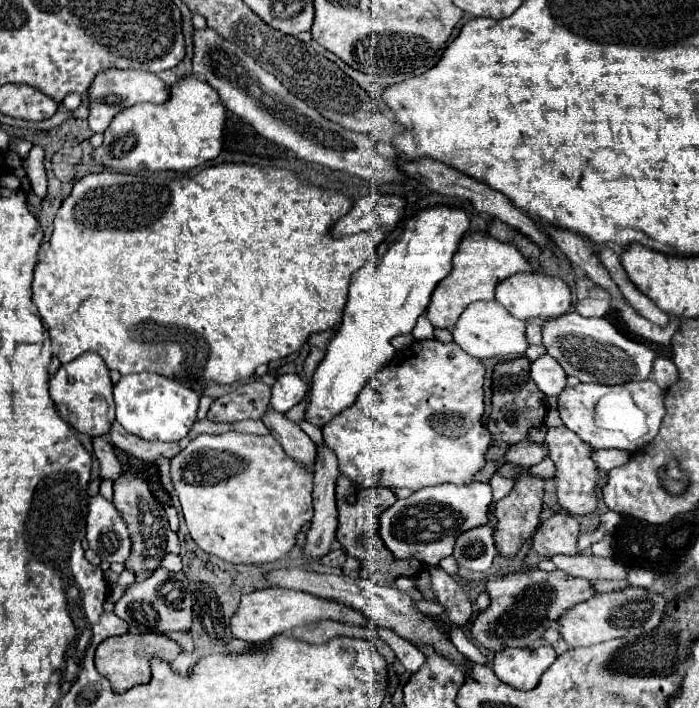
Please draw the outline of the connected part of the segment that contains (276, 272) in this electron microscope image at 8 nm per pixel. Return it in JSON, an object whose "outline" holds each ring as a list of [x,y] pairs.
{"outline":[[[221,163],[221,165],[211,165],[211,167],[205,167],[203,171],[199,171],[197,175],[185,175],[185,177],[173,177],[173,179],[165,179],[165,177],[153,177],[153,175],[131,175],[131,173],[111,173],[111,171],[103,171],[103,173],[91,173],[91,175],[85,175],[81,181],[75,183],[71,195],[63,201],[61,209],[57,211],[57,217],[55,217],[55,229],[53,229],[53,235],[51,235],[51,241],[49,241],[49,247],[45,249],[43,257],[41,257],[41,265],[37,263],[35,267],[35,279],[33,279],[33,303],[35,307],[39,309],[39,315],[43,317],[47,329],[49,329],[49,335],[51,335],[51,343],[53,343],[53,355],[59,357],[61,363],[69,363],[73,361],[75,357],[79,357],[81,353],[85,351],[95,351],[103,357],[105,365],[109,369],[117,369],[121,375],[131,375],[131,373],[143,373],[143,371],[149,371],[149,373],[157,373],[157,375],[165,375],[165,377],[171,377],[171,379],[177,379],[177,381],[187,381],[187,385],[191,385],[193,381],[199,381],[203,379],[205,383],[211,383],[211,381],[217,381],[217,383],[235,383],[235,381],[243,381],[247,379],[249,375],[255,373],[255,369],[261,365],[261,363],[269,363],[269,361],[275,361],[275,359],[283,359],[291,353],[295,353],[311,333],[317,333],[317,331],[329,331],[329,329],[337,329],[339,327],[339,321],[341,321],[341,315],[343,315],[343,307],[345,307],[345,301],[347,301],[347,289],[349,289],[349,281],[351,281],[351,275],[361,269],[365,265],[365,255],[373,255],[375,249],[381,245],[381,241],[385,239],[387,231],[383,227],[377,227],[373,231],[365,231],[365,233],[357,233],[357,235],[349,235],[349,237],[339,237],[335,239],[331,235],[331,225],[345,213],[349,213],[353,207],[353,199],[341,191],[335,191],[335,189],[323,189],[323,187],[315,187],[303,179],[299,179],[299,175],[295,171],[289,171],[289,169],[283,169],[283,167],[265,167],[265,165],[251,165],[251,163]]]}

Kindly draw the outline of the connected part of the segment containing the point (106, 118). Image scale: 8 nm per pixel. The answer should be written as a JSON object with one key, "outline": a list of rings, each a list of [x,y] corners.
{"outline":[[[107,69],[97,73],[91,89],[87,91],[89,103],[89,127],[93,133],[103,133],[113,117],[137,103],[163,103],[167,99],[167,85],[153,73],[147,71],[123,71],[123,69]]]}

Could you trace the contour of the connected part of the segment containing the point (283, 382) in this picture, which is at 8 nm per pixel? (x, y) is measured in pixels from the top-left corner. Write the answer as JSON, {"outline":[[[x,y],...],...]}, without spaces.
{"outline":[[[285,373],[285,375],[277,377],[277,381],[273,385],[271,405],[277,411],[287,413],[293,405],[303,401],[305,393],[307,393],[307,383],[299,375],[295,375],[295,373]]]}

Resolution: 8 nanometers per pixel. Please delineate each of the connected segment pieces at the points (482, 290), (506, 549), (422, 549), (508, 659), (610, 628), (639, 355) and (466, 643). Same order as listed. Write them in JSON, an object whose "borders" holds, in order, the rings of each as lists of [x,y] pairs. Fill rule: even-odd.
{"borders":[[[[471,233],[467,235],[461,245],[459,251],[453,257],[453,271],[447,279],[443,279],[433,295],[431,295],[431,303],[427,307],[427,317],[433,323],[433,327],[441,327],[441,329],[453,329],[455,321],[459,319],[459,315],[465,311],[465,307],[473,301],[493,301],[495,299],[495,287],[497,283],[501,283],[503,279],[515,275],[515,273],[535,273],[539,269],[535,269],[523,255],[519,255],[515,245],[509,243],[501,243],[495,237],[491,237],[489,233]]],[[[527,471],[521,473],[515,479],[515,487],[513,491],[495,503],[495,509],[491,511],[491,515],[495,517],[495,531],[493,531],[493,539],[495,539],[495,547],[497,553],[501,557],[517,557],[521,545],[535,533],[535,529],[539,527],[539,515],[541,515],[541,505],[543,505],[543,481],[537,477],[531,477]]],[[[473,481],[469,485],[437,485],[415,491],[407,499],[397,499],[393,507],[389,507],[381,515],[381,539],[387,549],[397,559],[415,557],[431,567],[437,567],[443,557],[453,553],[455,537],[467,529],[481,527],[489,523],[489,507],[493,503],[493,489],[489,483]],[[437,535],[437,539],[433,539]]],[[[541,645],[535,649],[501,649],[495,655],[495,675],[507,685],[531,691],[539,683],[539,677],[555,663],[557,653],[551,645]]],[[[627,587],[595,595],[593,599],[567,609],[567,613],[563,613],[563,617],[559,617],[557,623],[559,623],[559,635],[569,647],[577,645],[589,647],[603,641],[611,641],[615,637],[631,639],[641,633],[649,633],[659,625],[663,613],[665,613],[665,599],[661,595],[653,593],[647,587]]],[[[567,313],[543,323],[543,347],[559,361],[567,375],[583,383],[621,385],[627,381],[643,381],[651,375],[655,351],[645,343],[627,339],[607,319],[587,319],[579,313]]],[[[454,627],[451,630],[450,638],[458,651],[469,660],[475,663],[485,663],[485,665],[489,663],[489,661],[485,659],[485,656],[479,651],[478,647],[476,647],[472,640],[465,634],[463,629]]]]}

